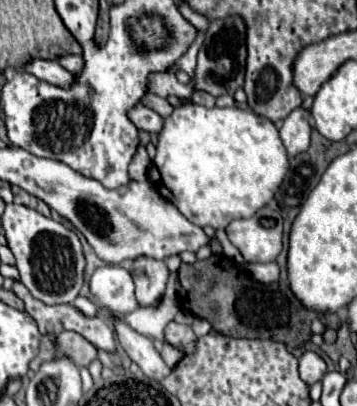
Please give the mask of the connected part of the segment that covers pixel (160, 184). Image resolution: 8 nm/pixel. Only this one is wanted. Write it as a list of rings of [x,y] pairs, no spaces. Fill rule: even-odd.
[[[185,104],[163,120],[149,180],[195,226],[225,228],[235,218],[251,218],[275,196],[287,162],[279,130],[271,120],[241,108]]]

